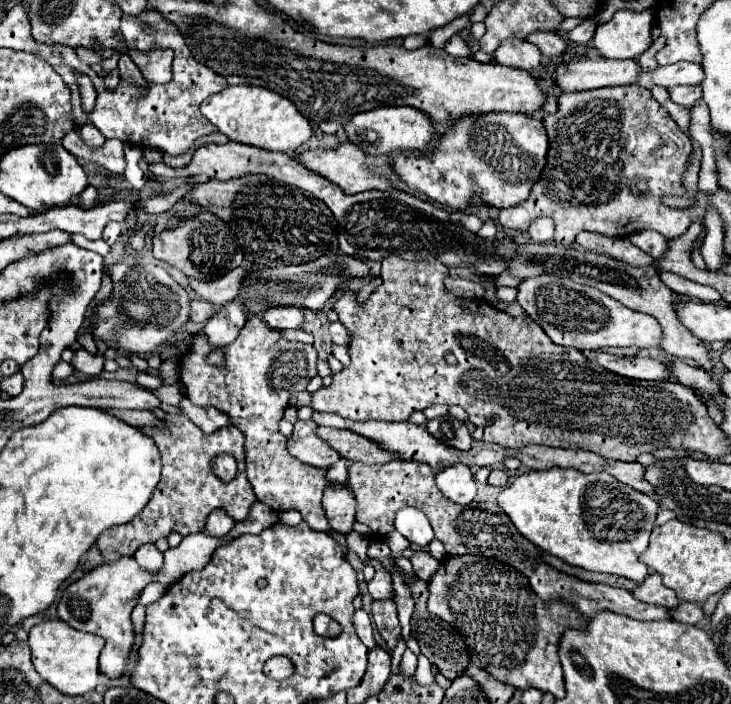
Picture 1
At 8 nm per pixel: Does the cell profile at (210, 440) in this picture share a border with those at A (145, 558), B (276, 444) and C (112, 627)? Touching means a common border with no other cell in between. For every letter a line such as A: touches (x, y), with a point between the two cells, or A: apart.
A: touches (142, 544)
B: touches (245, 460)
C: touches (118, 558)

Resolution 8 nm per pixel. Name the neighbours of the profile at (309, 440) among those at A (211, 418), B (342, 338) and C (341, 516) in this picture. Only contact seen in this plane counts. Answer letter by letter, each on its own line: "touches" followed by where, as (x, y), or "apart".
A: apart
B: apart
C: apart

